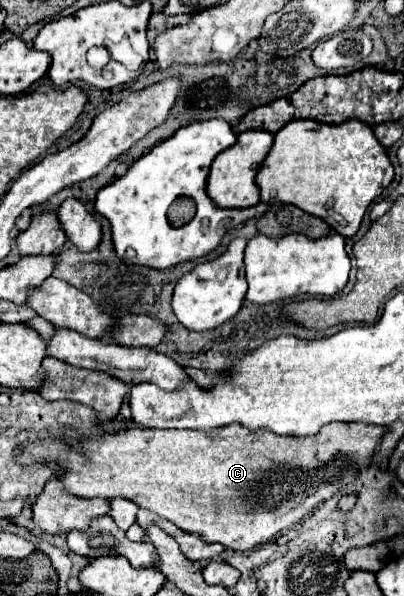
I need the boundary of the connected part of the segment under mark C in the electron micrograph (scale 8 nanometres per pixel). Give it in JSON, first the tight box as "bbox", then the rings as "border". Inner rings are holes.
{"bbox":[16,422,386,550],"border":[[[234,422],[230,426],[220,426],[220,428],[212,428],[208,432],[200,432],[200,430],[152,430],[152,428],[128,428],[128,430],[120,430],[120,434],[104,434],[104,438],[96,438],[96,442],[84,442],[84,450],[88,450],[88,458],[84,458],[84,454],[76,454],[76,450],[72,450],[72,446],[68,446],[66,442],[26,442],[22,446],[16,448],[16,462],[20,464],[32,464],[32,462],[60,462],[66,472],[62,474],[62,484],[64,490],[68,490],[70,494],[76,496],[84,496],[84,498],[128,498],[132,502],[136,502],[140,508],[152,510],[158,516],[170,520],[172,524],[176,524],[180,530],[188,532],[188,534],[198,534],[204,542],[220,542],[226,548],[232,550],[250,550],[254,546],[260,546],[264,542],[268,542],[270,538],[274,538],[276,534],[292,528],[294,524],[298,524],[306,514],[310,514],[320,502],[328,500],[334,496],[334,492],[338,492],[338,488],[354,482],[358,478],[358,472],[364,470],[366,466],[370,466],[372,462],[372,452],[374,446],[378,444],[378,440],[384,436],[386,428],[384,426],[370,426],[370,424],[326,424],[324,430],[320,430],[314,436],[278,436],[272,434],[270,430],[246,430],[242,424]]]}

